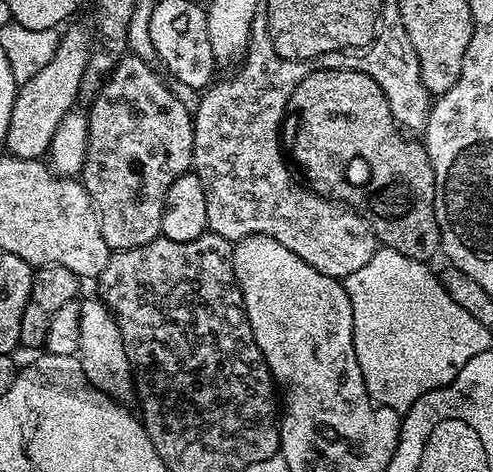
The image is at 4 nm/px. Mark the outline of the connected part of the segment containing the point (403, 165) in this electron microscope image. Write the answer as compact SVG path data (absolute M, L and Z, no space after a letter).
M302 66L302 71L307 75L299 82L291 94L288 113L283 122L282 136L288 143L289 149L290 146L294 149L294 158L302 165L302 170L306 173L307 179L305 178L305 181L308 183L309 189L313 190L319 198L328 198L331 202L337 202L356 211L369 224L374 237L378 239L385 249L400 252L417 262L429 263L431 261L430 257L434 253L436 255L439 253L440 232L436 224L436 216L434 215L434 169L430 163L430 157L425 145L421 141L409 142L401 134L403 131L398 129L398 124L394 120L394 114L391 112L383 90L379 88L379 85L370 76L361 70L356 68L354 70L332 70L332 68L320 69L318 66Z

